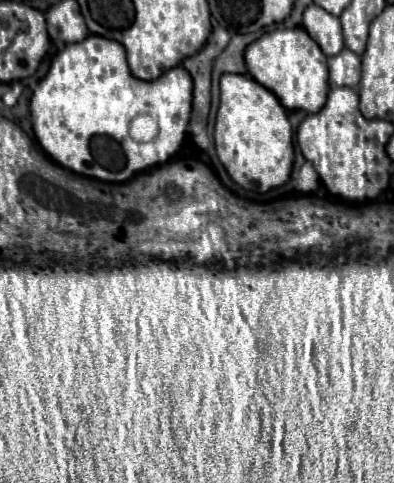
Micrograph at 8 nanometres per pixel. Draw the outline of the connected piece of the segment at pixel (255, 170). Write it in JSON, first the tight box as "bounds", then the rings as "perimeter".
{"bounds":[214,74,294,192],"perimeter":[[[224,74],[220,80],[220,108],[214,128],[216,154],[230,178],[252,192],[268,192],[288,182],[294,164],[292,126],[278,98],[248,74]]]}

